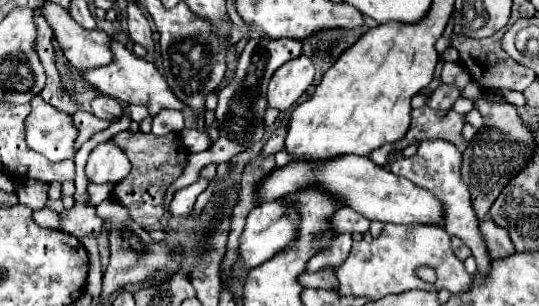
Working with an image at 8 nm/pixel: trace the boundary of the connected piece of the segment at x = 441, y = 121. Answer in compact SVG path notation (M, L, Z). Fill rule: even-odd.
M421 106L411 110L411 126L407 130L407 134L391 144L385 144L377 150L373 150L373 154L369 154L369 158L383 166L387 160L387 154L391 150L403 150L407 144L411 142L421 142L427 138L443 138L453 142L459 150L465 148L465 140L461 136L461 128L465 124L465 114L457 114L455 110L433 110L429 106Z

